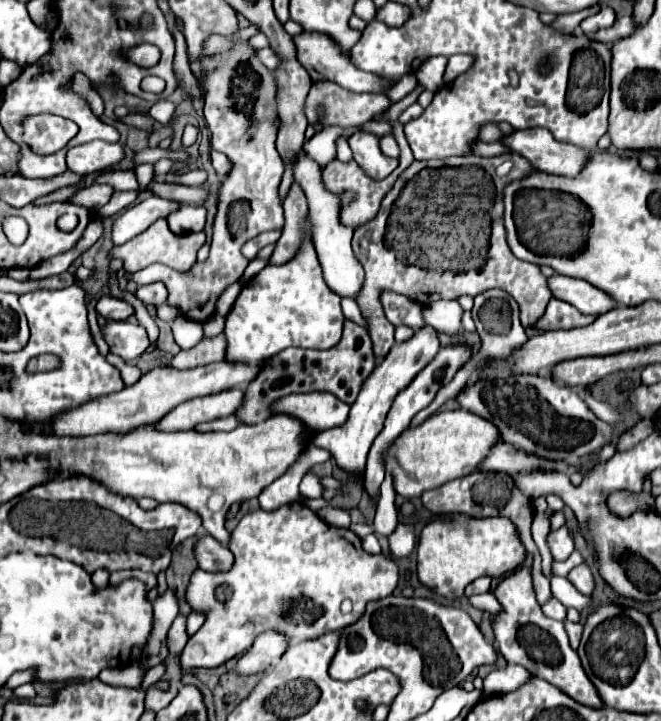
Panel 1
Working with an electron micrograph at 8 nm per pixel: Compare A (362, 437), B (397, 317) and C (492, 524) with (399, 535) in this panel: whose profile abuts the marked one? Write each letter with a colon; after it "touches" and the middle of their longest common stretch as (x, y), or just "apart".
A: apart
B: apart
C: touches (416, 540)

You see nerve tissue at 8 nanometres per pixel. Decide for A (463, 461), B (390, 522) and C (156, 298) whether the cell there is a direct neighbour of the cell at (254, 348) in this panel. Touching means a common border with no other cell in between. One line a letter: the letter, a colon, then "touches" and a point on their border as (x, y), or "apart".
A: apart
B: apart
C: apart

